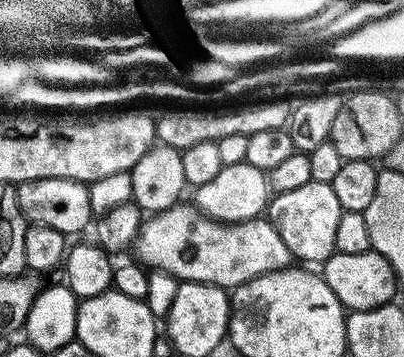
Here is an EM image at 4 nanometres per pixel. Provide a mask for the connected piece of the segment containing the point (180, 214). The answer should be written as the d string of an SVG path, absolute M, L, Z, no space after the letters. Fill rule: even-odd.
M175 205L145 220L140 231L142 251L161 270L187 283L210 283L213 287L233 289L249 279L291 266L288 245L265 218L243 223L219 223L209 220L193 206Z

